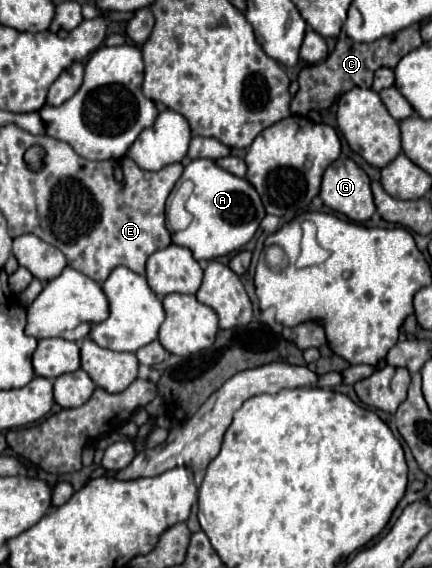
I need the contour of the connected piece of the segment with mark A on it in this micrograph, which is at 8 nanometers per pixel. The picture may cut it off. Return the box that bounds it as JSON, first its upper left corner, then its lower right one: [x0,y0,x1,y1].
[172,160,266,260]

